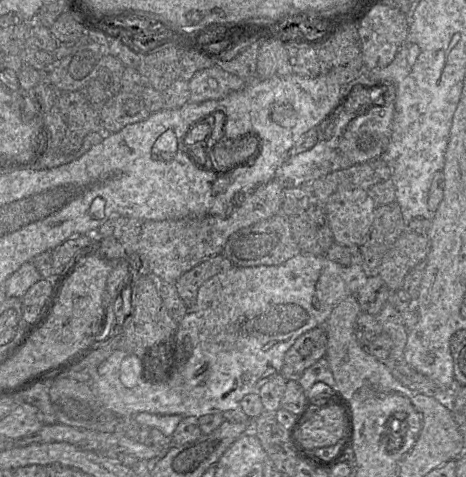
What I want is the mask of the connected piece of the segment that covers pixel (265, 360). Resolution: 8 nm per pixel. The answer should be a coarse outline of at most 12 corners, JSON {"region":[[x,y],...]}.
{"region":[[299,253],[199,288],[164,376],[116,349],[117,416],[224,413],[371,273]]}

